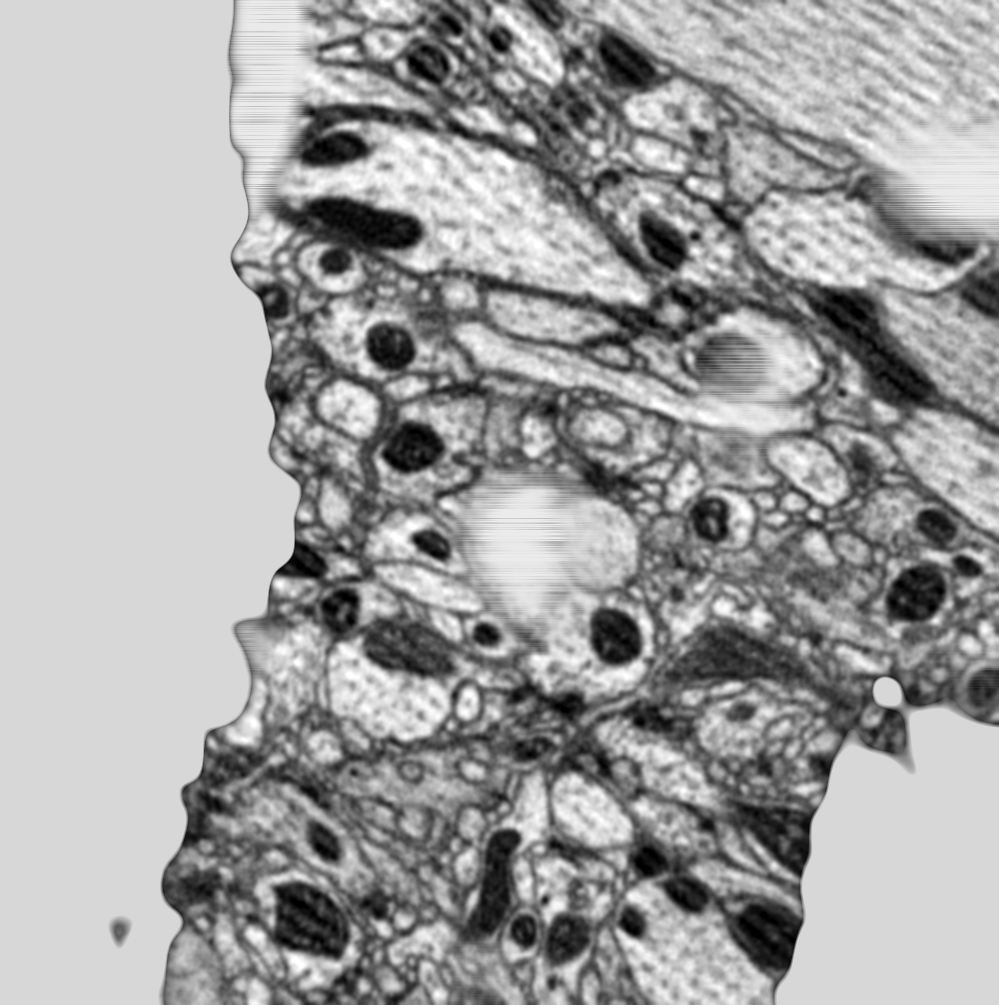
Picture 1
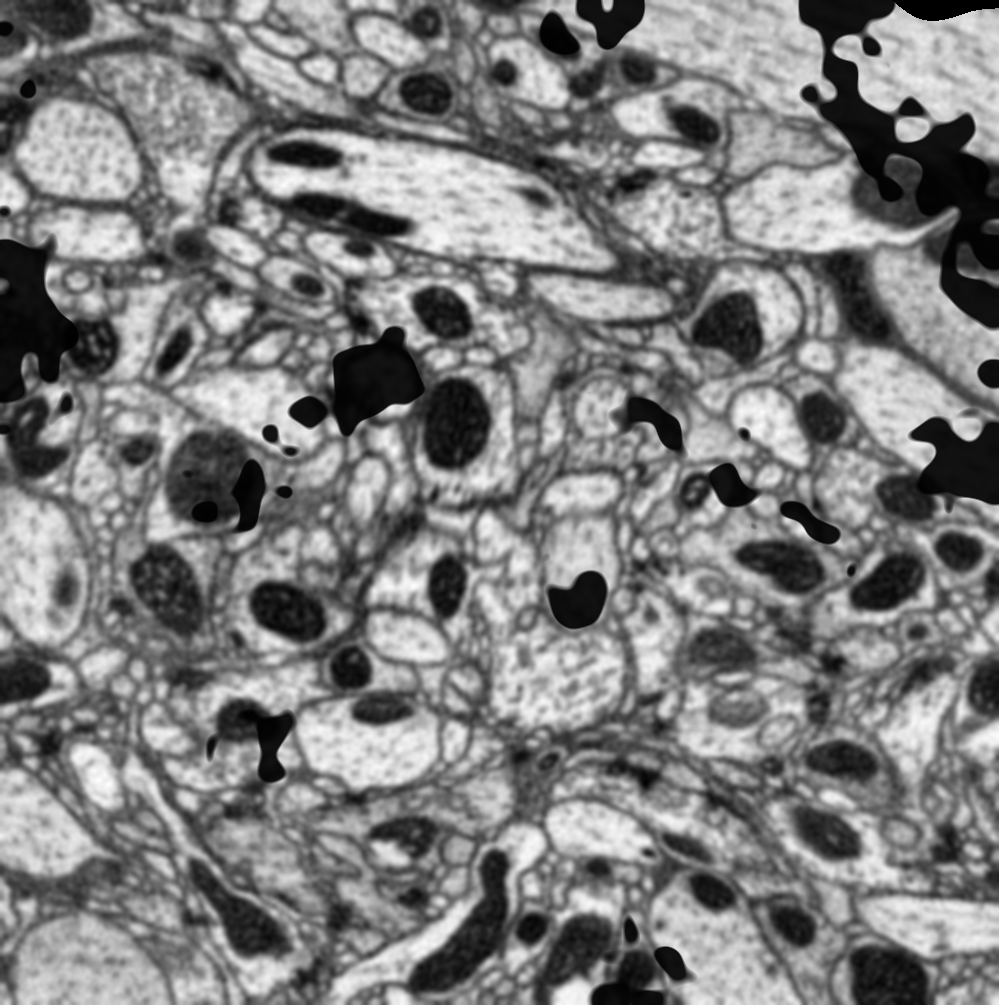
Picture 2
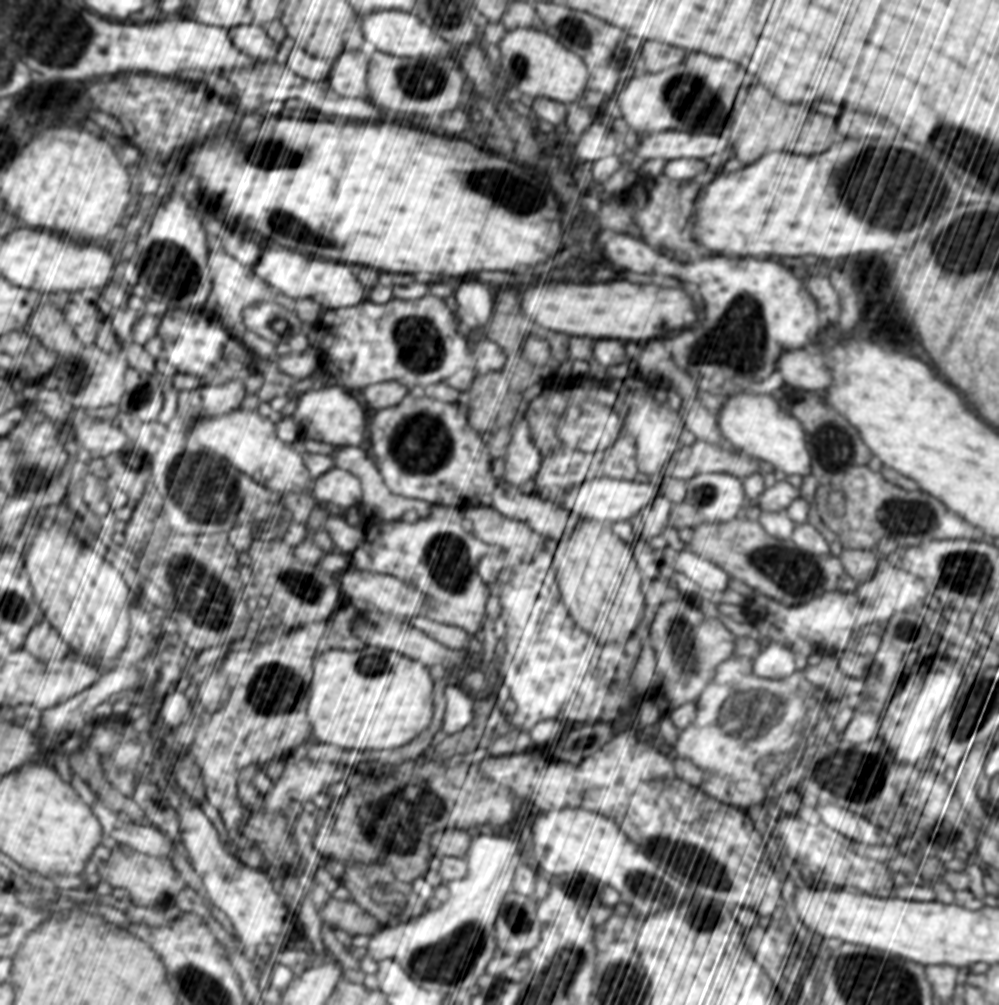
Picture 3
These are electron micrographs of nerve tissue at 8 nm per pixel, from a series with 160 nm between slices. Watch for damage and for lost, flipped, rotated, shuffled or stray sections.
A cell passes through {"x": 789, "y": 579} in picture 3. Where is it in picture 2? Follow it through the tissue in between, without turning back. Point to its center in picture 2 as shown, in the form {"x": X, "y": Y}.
{"x": 761, "y": 560}

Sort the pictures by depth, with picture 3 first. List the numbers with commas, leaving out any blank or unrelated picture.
3, 2, 1

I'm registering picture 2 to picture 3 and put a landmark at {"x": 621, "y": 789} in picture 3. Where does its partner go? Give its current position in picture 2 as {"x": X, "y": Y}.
{"x": 611, "y": 784}

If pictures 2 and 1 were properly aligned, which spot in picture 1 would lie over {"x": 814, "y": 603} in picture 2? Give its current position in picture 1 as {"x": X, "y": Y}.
{"x": 823, "y": 612}

